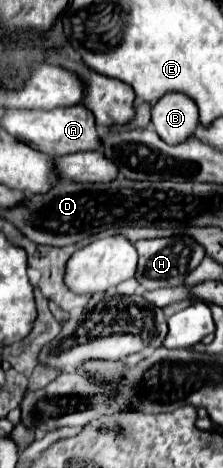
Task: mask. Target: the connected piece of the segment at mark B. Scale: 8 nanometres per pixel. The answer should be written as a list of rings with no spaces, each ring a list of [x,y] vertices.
[[[168,93],[152,107],[152,127],[168,145],[184,143],[198,127],[198,107],[186,95]]]

